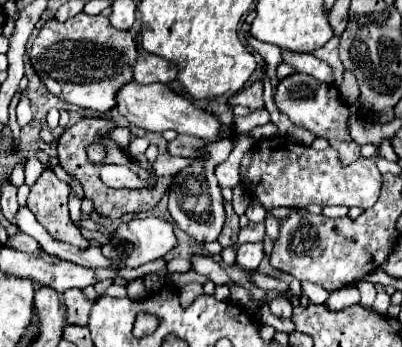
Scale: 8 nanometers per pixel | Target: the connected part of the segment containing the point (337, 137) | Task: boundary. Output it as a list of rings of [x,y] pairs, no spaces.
[[[292,73],[278,83],[278,87],[274,91],[274,103],[282,113],[286,113],[290,117],[290,121],[294,125],[300,125],[300,127],[312,131],[314,135],[328,139],[328,143],[338,151],[342,165],[350,165],[360,157],[360,145],[356,145],[350,139],[348,127],[346,127],[346,121],[350,115],[348,105],[342,103],[340,93],[334,85],[320,83],[318,79],[312,79],[308,75]]]

